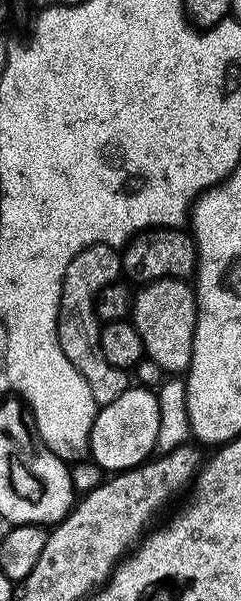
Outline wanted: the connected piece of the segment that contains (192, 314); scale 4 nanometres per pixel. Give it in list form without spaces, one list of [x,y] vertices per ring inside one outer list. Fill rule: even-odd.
[[[161,278],[145,283],[139,290],[133,295],[132,321],[136,332],[140,332],[140,340],[144,340],[146,357],[160,364],[167,375],[181,375],[190,369],[192,360],[192,340],[198,319],[195,287],[181,278]]]

